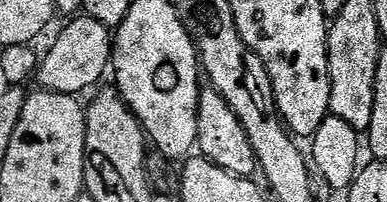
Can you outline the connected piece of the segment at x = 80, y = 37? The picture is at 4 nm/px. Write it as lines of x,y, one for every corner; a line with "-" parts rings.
78,16
71,22
74,23
59,32
58,39
50,46
50,51
41,55
36,82
39,82
37,85
43,90
82,96
85,90
93,91
105,74
107,77
112,66
114,39
111,27
91,18

